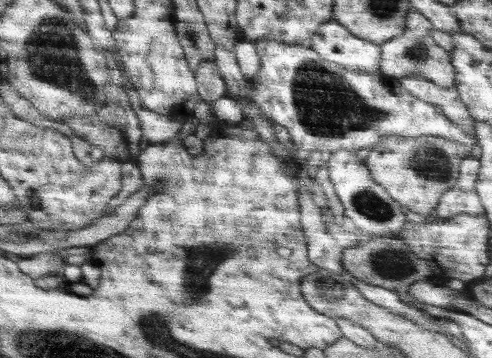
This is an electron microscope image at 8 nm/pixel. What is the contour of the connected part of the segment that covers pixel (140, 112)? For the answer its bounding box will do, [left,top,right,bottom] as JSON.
[127,84,183,145]

